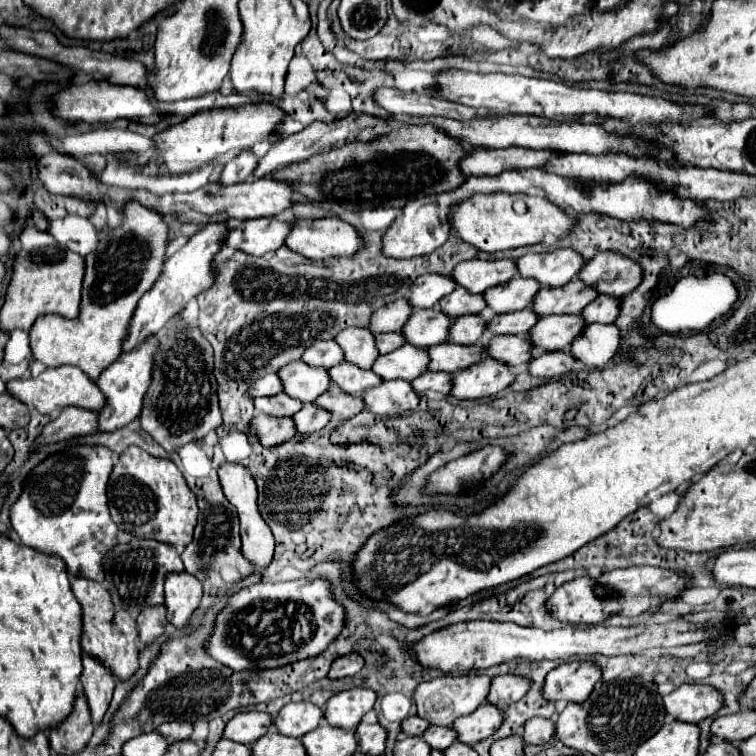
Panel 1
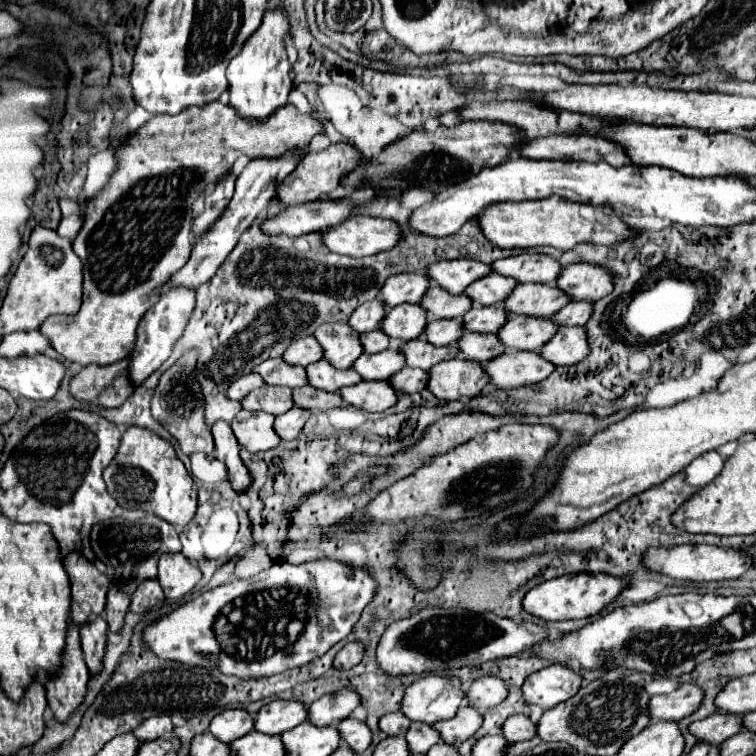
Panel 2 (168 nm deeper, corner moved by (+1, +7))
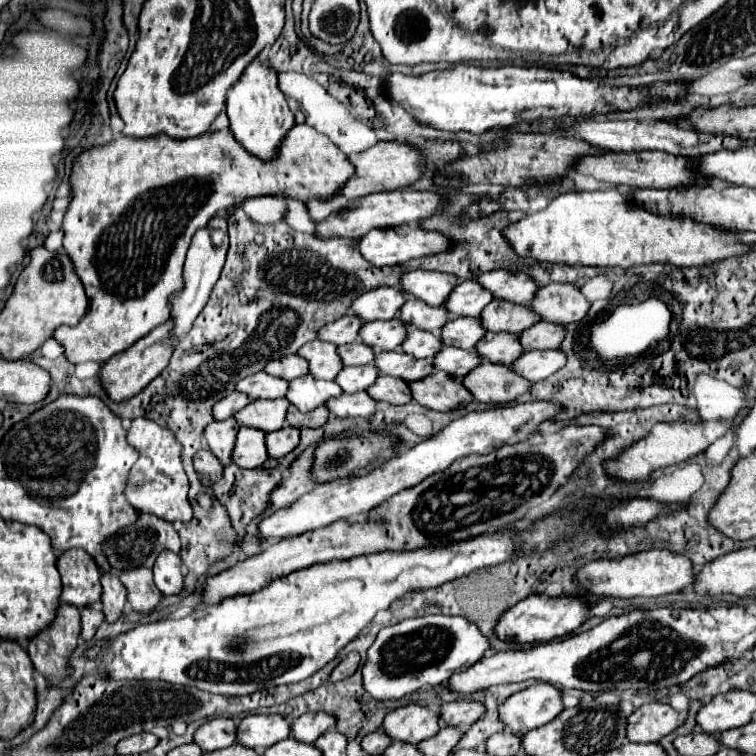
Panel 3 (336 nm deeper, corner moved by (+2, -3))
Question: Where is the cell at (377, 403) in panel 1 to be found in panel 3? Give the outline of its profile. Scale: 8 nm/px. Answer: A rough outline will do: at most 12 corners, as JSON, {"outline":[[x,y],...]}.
{"outline":[[365,393],[339,395],[325,403],[335,417],[375,413],[375,401]]}

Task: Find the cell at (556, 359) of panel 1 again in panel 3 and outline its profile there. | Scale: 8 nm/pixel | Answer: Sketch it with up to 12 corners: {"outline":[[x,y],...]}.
{"outline":[[489,361],[461,383],[475,401],[505,405],[531,391],[509,365]]}

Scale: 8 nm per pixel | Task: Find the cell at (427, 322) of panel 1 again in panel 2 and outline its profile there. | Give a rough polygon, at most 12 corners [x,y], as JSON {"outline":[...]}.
{"outline":[[420,305],[390,309],[380,329],[402,341],[424,333],[428,311]]}

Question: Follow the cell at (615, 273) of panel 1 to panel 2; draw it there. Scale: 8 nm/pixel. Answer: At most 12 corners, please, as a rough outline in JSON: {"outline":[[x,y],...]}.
{"outline":[[602,265],[562,269],[556,285],[574,301],[612,293],[614,275]]}

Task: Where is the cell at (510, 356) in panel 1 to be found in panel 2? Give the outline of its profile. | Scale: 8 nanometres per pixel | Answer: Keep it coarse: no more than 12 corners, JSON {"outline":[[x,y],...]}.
{"outline":[[464,333],[458,343],[462,357],[492,361],[506,347],[496,333]]}

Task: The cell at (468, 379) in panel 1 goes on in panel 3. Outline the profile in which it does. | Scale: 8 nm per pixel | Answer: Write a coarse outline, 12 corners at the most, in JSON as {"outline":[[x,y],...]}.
{"outline":[[445,371],[409,383],[413,399],[433,411],[473,401]]}

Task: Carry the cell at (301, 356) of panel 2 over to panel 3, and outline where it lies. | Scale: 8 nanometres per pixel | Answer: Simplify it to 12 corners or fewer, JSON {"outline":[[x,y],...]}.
{"outline":[[299,355],[267,363],[269,375],[293,381],[309,373]]}

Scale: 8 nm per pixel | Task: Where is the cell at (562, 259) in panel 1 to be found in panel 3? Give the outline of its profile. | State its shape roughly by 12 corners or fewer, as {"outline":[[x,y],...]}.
{"outline":[[505,269],[479,275],[493,297],[529,303],[537,285],[529,275]]}

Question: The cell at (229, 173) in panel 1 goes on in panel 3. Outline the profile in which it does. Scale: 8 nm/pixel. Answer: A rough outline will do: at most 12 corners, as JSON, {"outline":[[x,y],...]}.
{"outline":[[227,223],[195,233],[185,287],[171,299],[173,335],[205,307],[229,247]]}

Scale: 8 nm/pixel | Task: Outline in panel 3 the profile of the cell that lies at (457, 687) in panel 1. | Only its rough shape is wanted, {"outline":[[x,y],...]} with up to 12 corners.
{"outline":[[417,703],[391,711],[381,729],[417,745],[439,731],[437,711]]}

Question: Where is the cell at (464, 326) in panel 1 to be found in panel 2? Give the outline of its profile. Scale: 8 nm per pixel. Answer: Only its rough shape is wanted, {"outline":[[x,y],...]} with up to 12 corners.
{"outline":[[434,319],[424,331],[432,345],[464,335],[462,319]]}

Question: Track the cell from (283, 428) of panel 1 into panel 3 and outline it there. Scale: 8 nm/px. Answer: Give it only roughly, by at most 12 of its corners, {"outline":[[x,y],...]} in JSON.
{"outline":[[241,427],[231,461],[255,469],[267,459],[265,433]]}

